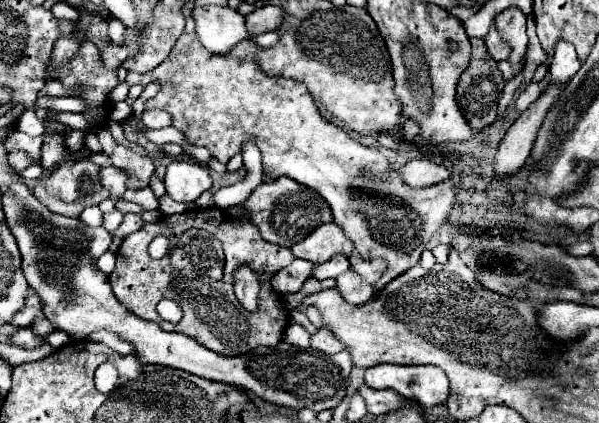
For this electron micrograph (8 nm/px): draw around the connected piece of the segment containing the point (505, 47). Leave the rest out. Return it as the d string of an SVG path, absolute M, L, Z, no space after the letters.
M492 23L488 35L484 37L484 43L486 43L488 53L492 55L494 61L504 61L504 59L508 59L510 53L512 53L512 51L510 51L510 43L508 43L500 33L498 33L496 23Z

